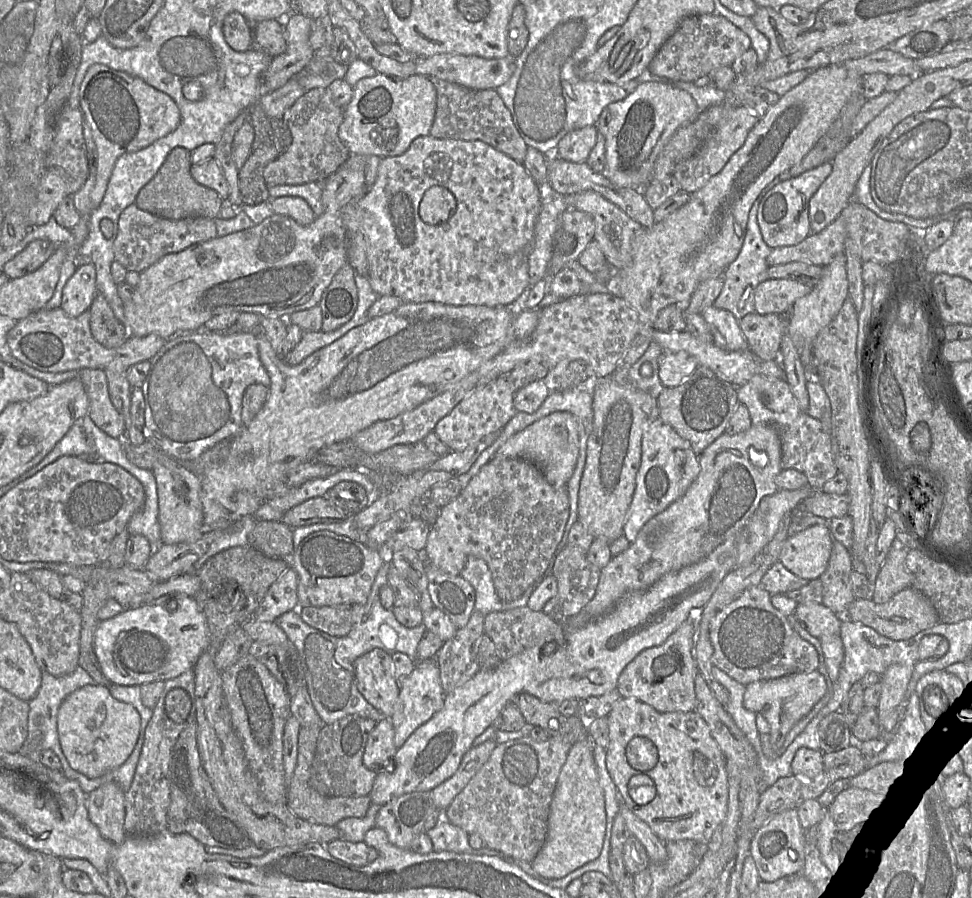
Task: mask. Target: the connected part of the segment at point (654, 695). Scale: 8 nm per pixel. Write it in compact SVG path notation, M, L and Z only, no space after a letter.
M693 619L682 623L661 645L642 651L621 672L617 691L622 697L638 699L659 712L695 711L697 697L695 678L699 673L694 645L696 624Z

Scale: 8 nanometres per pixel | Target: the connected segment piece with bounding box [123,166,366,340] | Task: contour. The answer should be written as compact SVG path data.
M341 166L321 183L323 212L309 225L300 225L290 216L274 213L261 223L254 224L250 228L223 237L217 236L213 239L193 244L180 252L167 254L140 272L140 278L138 284L135 286L136 292L133 300L124 305L123 324L127 328L129 335L141 337L154 333L168 340L179 334L202 330L208 320L226 312L250 312L267 318L280 318L287 321L294 312L306 310L318 305L324 290L331 283L334 275L345 263L348 263L348 242L346 229L342 221L342 210L349 202L358 202L358 198L366 191L364 171L341 168Z

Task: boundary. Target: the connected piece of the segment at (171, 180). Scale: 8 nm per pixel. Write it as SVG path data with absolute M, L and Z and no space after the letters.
M183 147L172 149L155 176L137 194L136 206L143 211L169 220L219 217L225 201L214 189L199 184L192 177L191 165L191 151Z

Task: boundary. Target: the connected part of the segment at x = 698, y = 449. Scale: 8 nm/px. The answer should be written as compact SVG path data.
M699 365L678 386L663 388L658 397L659 419L687 440L693 451L699 456L725 433L739 404L737 387L727 377Z

